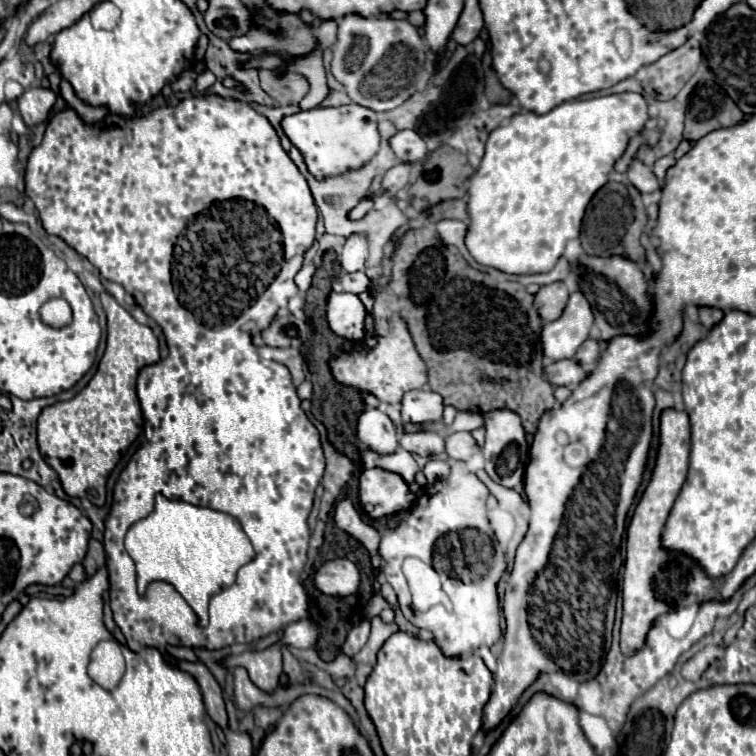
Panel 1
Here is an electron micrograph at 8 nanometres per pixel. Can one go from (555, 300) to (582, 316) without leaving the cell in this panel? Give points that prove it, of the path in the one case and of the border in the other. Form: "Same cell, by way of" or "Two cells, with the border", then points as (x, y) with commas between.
Two cells, with the border (544, 323), (557, 320), (557, 318), (561, 316), (563, 310), (565, 309), (565, 306), (567, 305), (567, 302), (569, 301), (570, 294)

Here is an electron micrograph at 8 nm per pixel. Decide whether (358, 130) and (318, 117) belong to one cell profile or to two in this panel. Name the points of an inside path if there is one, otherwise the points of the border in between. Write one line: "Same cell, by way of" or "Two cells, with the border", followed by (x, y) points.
Same cell, by way of (354, 129)

